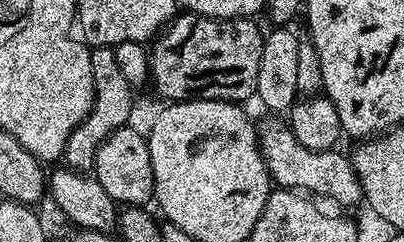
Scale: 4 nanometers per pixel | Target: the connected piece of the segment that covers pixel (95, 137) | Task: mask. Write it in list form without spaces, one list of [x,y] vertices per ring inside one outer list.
[[[93,47],[89,52],[91,69],[93,70],[93,107],[85,120],[67,137],[67,145],[63,156],[66,168],[82,173],[93,170],[93,162],[99,153],[99,145],[115,133],[115,129],[126,126],[130,122],[129,114],[133,111],[134,88],[129,86],[127,77],[119,69],[119,61],[115,61],[115,50],[111,47]]]

